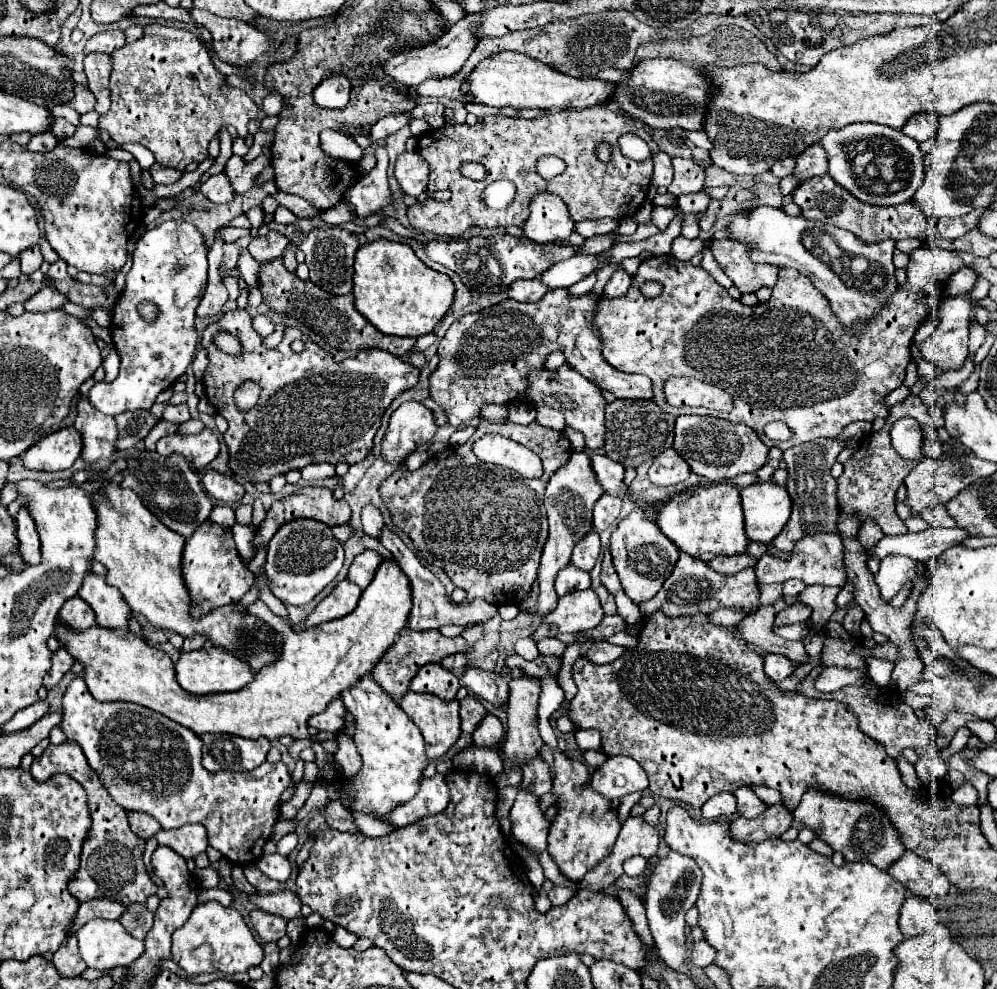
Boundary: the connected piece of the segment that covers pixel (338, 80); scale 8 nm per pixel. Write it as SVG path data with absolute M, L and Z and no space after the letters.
M337 74L337 76L331 76L325 82L321 82L315 88L313 98L323 108L345 108L345 104L349 102L349 92L351 92L349 80L341 74Z

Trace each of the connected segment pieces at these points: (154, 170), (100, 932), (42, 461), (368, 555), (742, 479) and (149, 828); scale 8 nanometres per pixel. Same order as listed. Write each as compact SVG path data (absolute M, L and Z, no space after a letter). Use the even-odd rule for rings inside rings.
M157 162L151 166L151 174L153 174L153 180L155 180L157 184L165 184L165 186L175 184L175 182L183 176L181 170L167 168L167 166L161 166L161 164L157 164Z
M101 918L91 920L77 932L77 940L79 940L81 958L85 960L85 964L89 968L95 968L95 970L111 970L111 968L117 968L117 966L127 968L145 950L144 942L129 936L125 932L125 928L119 924L119 920L101 920Z
M67 426L31 446L23 454L23 462L25 468L29 470L45 470L45 472L65 470L71 468L71 464L79 458L81 446L83 446L81 434L77 434L75 426Z
M365 550L363 554L359 554L359 556L353 560L347 578L349 578L351 582L355 582L359 588L365 590L365 588L371 584L371 580L373 580L373 576L375 576L375 572L377 572L377 568L379 568L381 562L383 562L383 558L381 558L379 552L375 552L375 550Z
M752 473L752 474L742 474L733 479L725 480L724 482L727 484L735 485L740 488L744 488L748 485L760 482L760 480L759 478L757 478L757 476L755 476L754 473Z
M127 812L127 818L129 818L129 824L131 824L131 830L137 836L145 838L145 840L149 836L155 836L159 832L159 828L161 828L161 824L153 816L149 816L145 812Z

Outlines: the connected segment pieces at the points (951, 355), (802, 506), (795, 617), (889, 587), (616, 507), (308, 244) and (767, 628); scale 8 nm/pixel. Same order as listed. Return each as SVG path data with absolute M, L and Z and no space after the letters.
M967 294L947 298L939 312L937 330L921 346L923 358L943 372L963 368L969 356L969 320L971 298Z
M817 438L813 442L805 442L801 446L793 446L783 452L783 460L787 462L787 492L793 500L793 512L781 534L771 542L775 550L791 552L793 544L801 540L805 534L817 532L837 532L837 484L831 476L831 466L835 464L837 454L845 448L845 442L837 442L833 438Z
M793 602L789 608L781 610L781 612L775 616L775 626L805 622L809 616L811 616L811 606L807 606L807 604L803 604L803 602Z
M889 556L881 560L881 568L877 572L877 586L881 590L881 600L889 602L899 588L907 582L913 580L917 574L917 562L905 556Z
M603 494L593 508L593 530L603 532L605 528L609 528L617 520L621 504L623 504L623 500Z
M323 226L323 228L315 228L311 230L307 236L301 238L299 248L305 252L305 264L309 266L309 280L317 286L321 286L321 290L335 294L335 296L345 296L351 294L353 284L353 258L355 252L359 248L359 238L353 232L347 232L339 226Z
M763 606L755 614L749 614L743 622L737 624L737 636L743 638L747 644L761 646L767 652L789 656L793 662L803 664L809 662L809 654L803 648L803 642L785 640L773 634L773 606Z

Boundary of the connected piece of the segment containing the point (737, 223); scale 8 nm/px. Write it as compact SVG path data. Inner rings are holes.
M759 206L751 208L749 214L737 212L733 224L729 224L729 232L733 234L733 240L739 240L747 246L751 246L751 258L755 262L775 264L779 268L795 268L801 274L809 276L821 294L829 298L833 312L841 318L845 328L851 328L855 320L871 320L879 314L881 306L889 300L893 290L897 290L895 282L895 266L893 266L893 250L895 242L885 240L877 244L865 244L855 234L849 234L837 226L827 226L817 220L807 218L795 218L785 214L779 208ZM819 234L829 234L829 238L835 242L837 252L827 252L823 248L815 248L817 252L809 250L805 242L819 240ZM837 254L837 256L833 256ZM855 258L865 258L867 268L859 274L853 274L851 264Z

